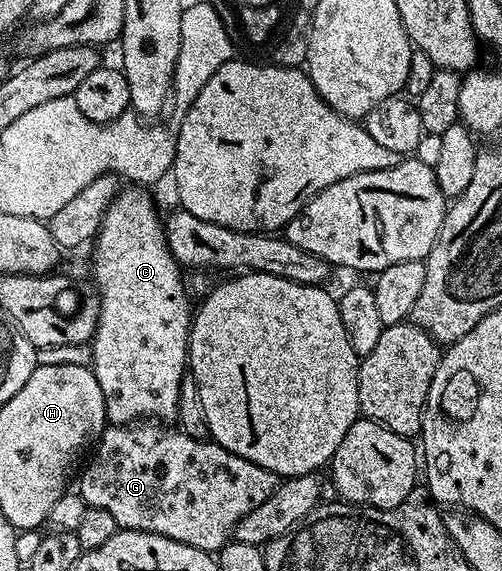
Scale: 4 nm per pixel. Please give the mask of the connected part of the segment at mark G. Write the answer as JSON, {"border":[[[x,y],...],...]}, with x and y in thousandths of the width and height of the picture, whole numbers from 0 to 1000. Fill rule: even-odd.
{"border":[[[263,741],[207,750],[193,767],[197,781],[181,809],[163,816],[165,830],[163,821],[155,830],[153,862],[173,886],[217,895],[237,926],[329,937],[353,944],[353,951],[426,970],[452,953],[468,918],[544,867],[552,837],[544,825],[528,825],[528,818],[512,818],[512,811],[464,797],[464,790],[428,772],[378,765],[343,751],[325,741]]]}

